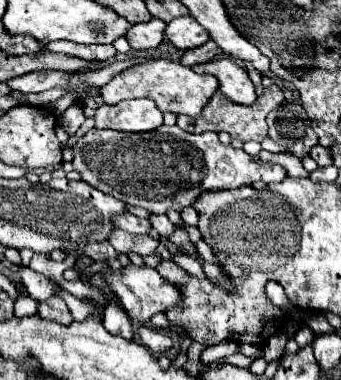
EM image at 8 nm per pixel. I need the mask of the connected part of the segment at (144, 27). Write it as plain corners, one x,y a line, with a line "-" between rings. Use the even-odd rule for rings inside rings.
151,19
147,23
135,23
129,31
127,31
127,41
131,45
131,49
135,51
143,51
143,49
153,49
161,43
163,39
163,29
165,23
159,19

